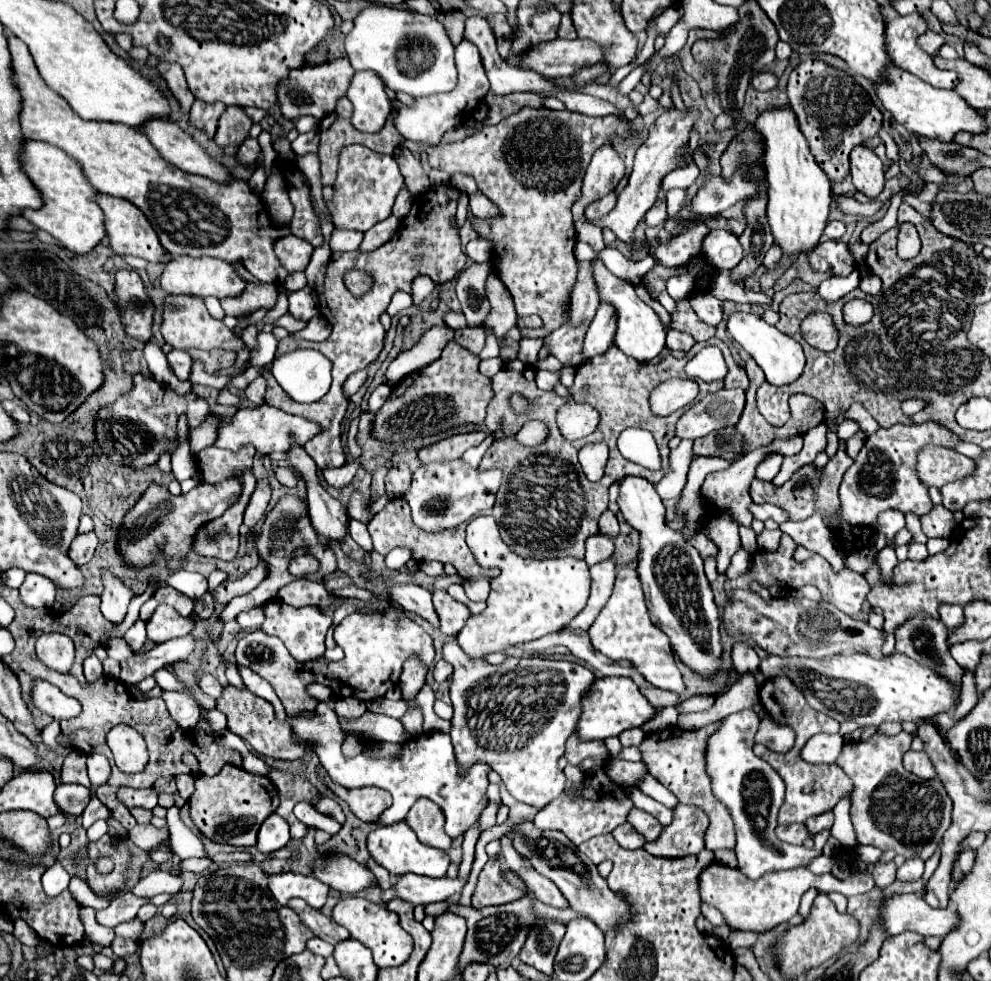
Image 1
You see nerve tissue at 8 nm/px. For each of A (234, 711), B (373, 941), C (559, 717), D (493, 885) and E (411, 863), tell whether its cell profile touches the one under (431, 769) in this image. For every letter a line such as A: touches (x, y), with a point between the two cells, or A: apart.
A: touches (293, 741)
B: apart
C: touches (457, 761)
D: apart
E: touches (391, 823)

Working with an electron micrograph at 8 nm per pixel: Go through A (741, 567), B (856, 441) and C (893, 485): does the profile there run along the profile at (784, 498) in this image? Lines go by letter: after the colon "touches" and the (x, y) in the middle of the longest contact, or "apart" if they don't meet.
A: apart
B: touches (846, 452)
C: touches (838, 492)

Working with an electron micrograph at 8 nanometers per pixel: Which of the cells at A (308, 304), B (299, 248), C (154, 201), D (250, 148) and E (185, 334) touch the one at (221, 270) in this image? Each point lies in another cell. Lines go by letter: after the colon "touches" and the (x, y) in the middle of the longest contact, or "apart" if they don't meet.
A: apart
B: apart
C: touches (203, 256)
D: apart
E: touches (186, 295)

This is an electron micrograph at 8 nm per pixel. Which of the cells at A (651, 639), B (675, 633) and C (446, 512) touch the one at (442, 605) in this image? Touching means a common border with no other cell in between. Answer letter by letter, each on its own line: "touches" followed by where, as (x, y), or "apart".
A: apart
B: apart
C: apart

